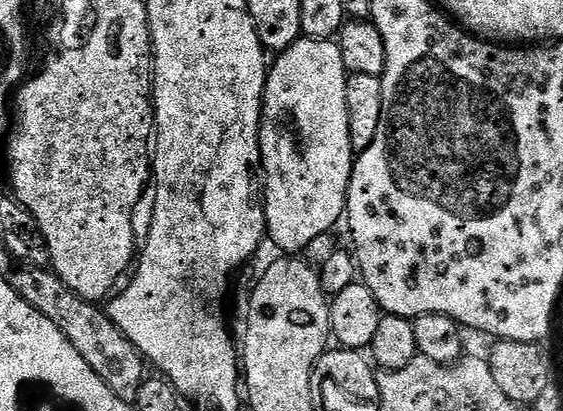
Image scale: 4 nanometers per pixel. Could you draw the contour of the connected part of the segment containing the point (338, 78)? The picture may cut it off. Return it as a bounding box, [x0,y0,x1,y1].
[260,37,356,253]

